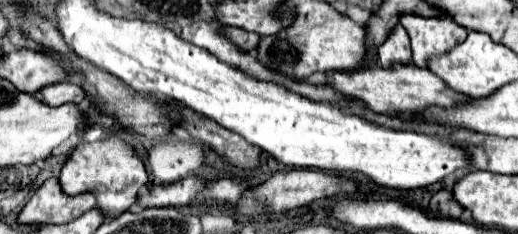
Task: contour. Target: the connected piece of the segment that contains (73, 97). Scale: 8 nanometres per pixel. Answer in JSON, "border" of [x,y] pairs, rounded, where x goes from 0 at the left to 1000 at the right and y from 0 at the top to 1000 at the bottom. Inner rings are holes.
{"border":[[[124,342],[116,359],[100,359],[93,376],[81,376],[81,402],[85,402],[85,436],[97,444],[97,453],[158,444],[170,419],[170,402],[162,402],[162,376],[135,350],[135,342]]]}

